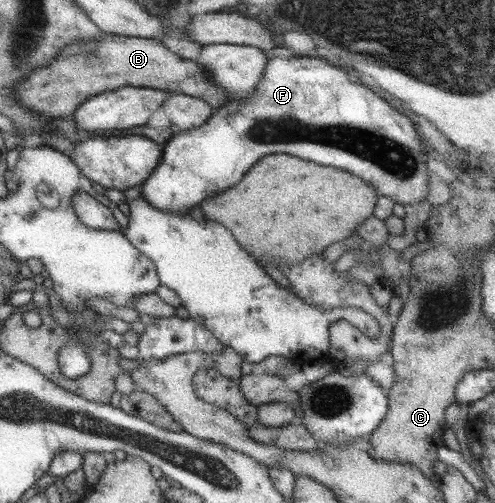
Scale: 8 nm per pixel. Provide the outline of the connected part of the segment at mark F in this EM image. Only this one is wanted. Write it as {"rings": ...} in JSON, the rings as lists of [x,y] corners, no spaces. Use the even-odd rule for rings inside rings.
{"rings":[[[292,54],[286,58],[276,56],[266,61],[264,73],[250,96],[226,101],[222,107],[214,109],[204,124],[190,127],[166,140],[160,162],[139,186],[140,197],[151,208],[186,213],[194,204],[234,186],[260,158],[282,153],[322,166],[336,166],[372,185],[379,195],[401,205],[412,204],[425,200],[428,192],[429,175],[421,140],[404,114],[396,112],[382,100],[382,96],[368,90],[362,82],[350,82],[349,76],[340,68],[318,58]]]}

